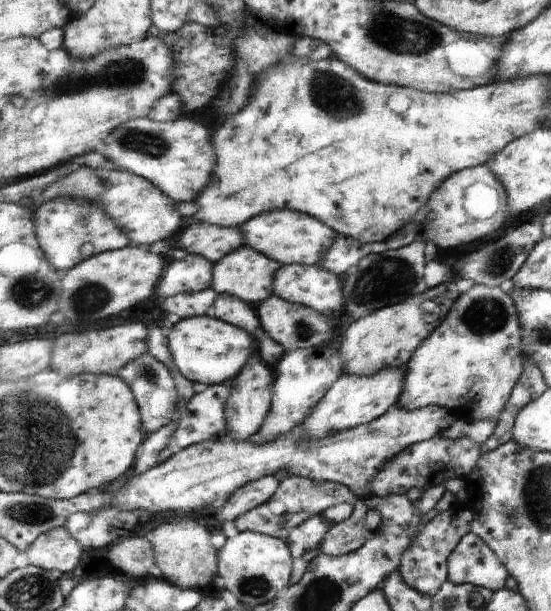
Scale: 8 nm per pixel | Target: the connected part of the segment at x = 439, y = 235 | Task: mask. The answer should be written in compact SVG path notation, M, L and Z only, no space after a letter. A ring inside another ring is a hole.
M486 165L466 167L465 169L459 170L446 180L441 188L430 197L430 202L424 209L418 210L413 220L416 230L415 240L422 240L426 243L434 242L438 248L446 250L446 248L456 248L458 242L460 242L460 246L462 244L476 242L476 240L484 238L486 234L498 230L504 224L506 216L508 216L509 196L504 194L504 187L502 180ZM468 186L488 186L488 188L496 188L498 190L498 196L502 196L502 200L498 200L498 202L502 202L504 212L498 212L498 214L494 214L488 220L472 220L464 212L464 208L462 208L464 194L466 194L466 188Z

